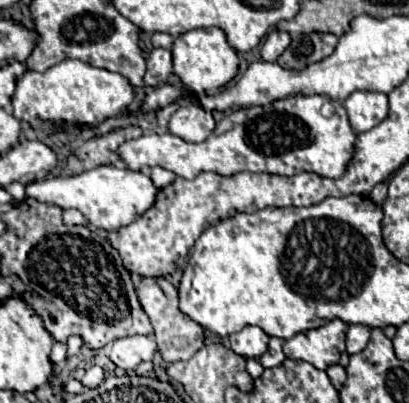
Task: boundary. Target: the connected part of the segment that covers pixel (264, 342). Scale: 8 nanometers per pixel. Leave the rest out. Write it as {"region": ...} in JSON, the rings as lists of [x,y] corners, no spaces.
{"region":[[[246,326],[236,334],[230,334],[232,350],[244,358],[260,358],[268,348],[270,336],[258,326]]]}

